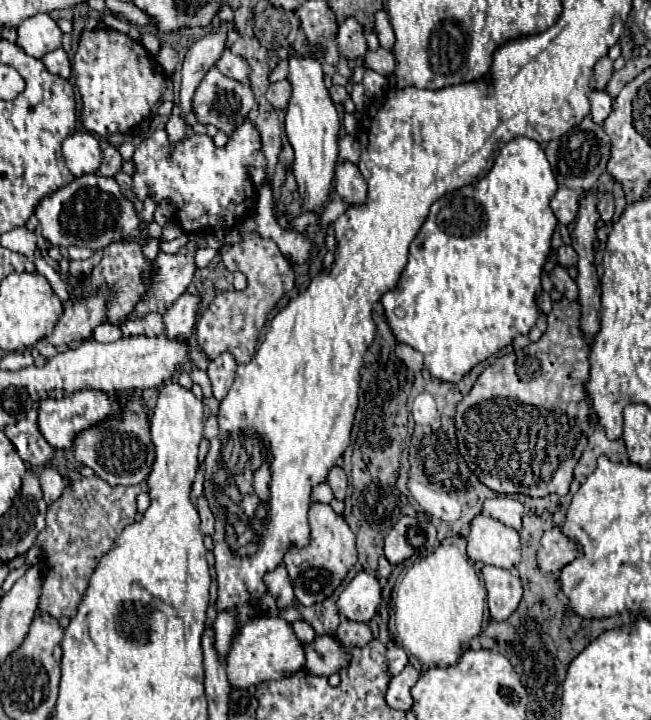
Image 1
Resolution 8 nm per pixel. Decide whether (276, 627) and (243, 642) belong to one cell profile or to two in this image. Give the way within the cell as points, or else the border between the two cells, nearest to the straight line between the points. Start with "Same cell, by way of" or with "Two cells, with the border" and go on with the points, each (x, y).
Same cell, by way of (262, 625)

